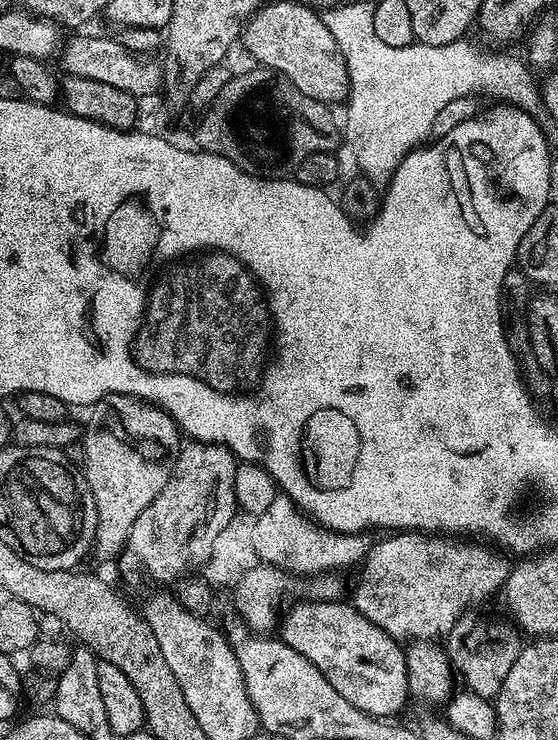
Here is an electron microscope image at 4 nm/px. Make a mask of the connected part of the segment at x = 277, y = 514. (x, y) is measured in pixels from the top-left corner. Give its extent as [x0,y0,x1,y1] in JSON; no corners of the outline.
[253,493,372,576]

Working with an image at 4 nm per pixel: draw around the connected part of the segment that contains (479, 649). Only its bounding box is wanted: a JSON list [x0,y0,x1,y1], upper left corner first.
[448,614,522,698]

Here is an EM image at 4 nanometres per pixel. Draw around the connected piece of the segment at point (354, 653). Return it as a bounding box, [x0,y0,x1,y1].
[278,598,410,718]

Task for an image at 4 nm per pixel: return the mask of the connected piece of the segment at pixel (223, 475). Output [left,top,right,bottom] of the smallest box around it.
[116,441,238,584]

